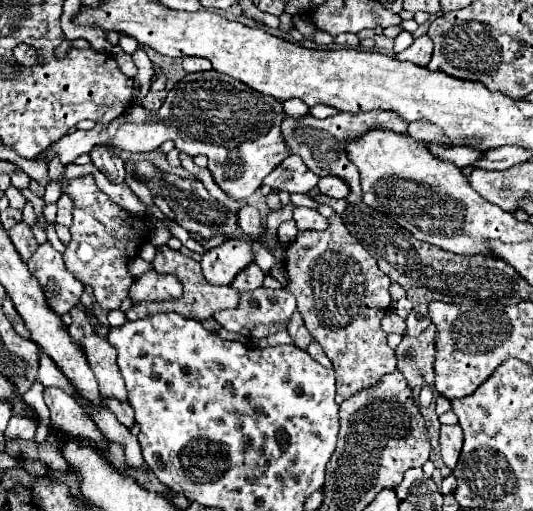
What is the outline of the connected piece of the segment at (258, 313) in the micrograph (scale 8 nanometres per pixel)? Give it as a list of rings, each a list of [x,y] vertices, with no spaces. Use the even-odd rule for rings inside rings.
[[[259,287],[259,289],[253,289],[253,291],[239,293],[239,307],[217,311],[213,315],[213,319],[221,327],[225,327],[227,331],[241,333],[241,335],[251,337],[251,339],[261,339],[261,337],[269,337],[269,335],[275,335],[275,333],[287,329],[289,319],[293,317],[295,311],[297,311],[295,297],[291,293],[287,293],[285,289],[277,289],[275,291],[275,289]]]

